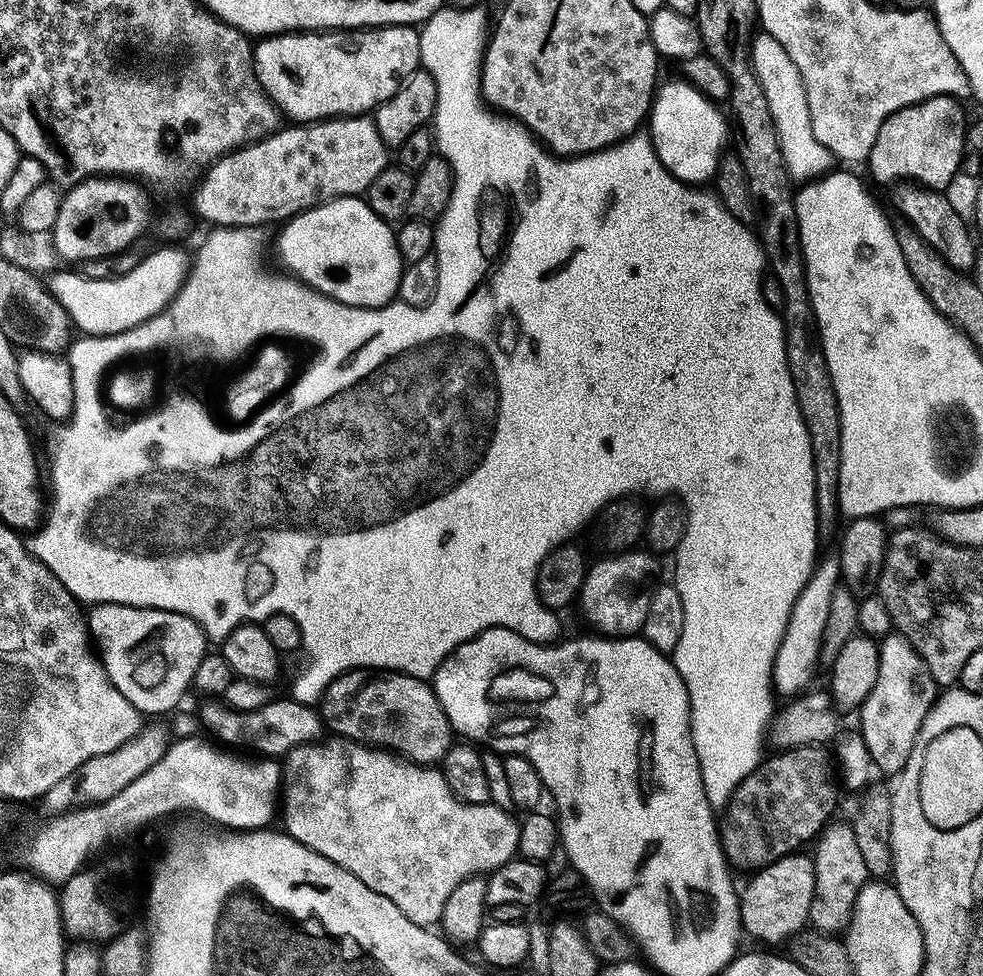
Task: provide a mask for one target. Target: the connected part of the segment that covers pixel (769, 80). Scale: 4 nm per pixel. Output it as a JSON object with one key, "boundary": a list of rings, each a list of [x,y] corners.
{"boundary":[[[760,30],[751,37],[750,59],[753,74],[757,76],[766,96],[780,143],[782,158],[793,181],[811,182],[827,173],[833,167],[834,157],[818,138],[814,138],[814,126],[810,126],[810,106],[806,102],[806,86],[802,86],[802,74],[790,59],[790,54],[782,50],[782,42],[769,32]]]}

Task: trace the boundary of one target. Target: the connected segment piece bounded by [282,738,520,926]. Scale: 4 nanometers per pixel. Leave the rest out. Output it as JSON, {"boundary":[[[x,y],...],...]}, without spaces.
{"boundary":[[[332,738],[329,744],[325,742],[313,742],[310,744],[299,744],[297,748],[291,748],[287,756],[282,760],[282,816],[284,812],[284,824],[289,836],[293,836],[298,842],[302,842],[310,850],[314,850],[328,858],[342,868],[354,874],[370,890],[382,894],[382,898],[390,898],[406,918],[415,924],[425,926],[439,925],[442,906],[446,906],[446,898],[450,898],[454,886],[471,876],[484,876],[490,874],[498,866],[502,866],[508,860],[517,855],[520,846],[520,826],[517,817],[512,812],[503,812],[498,806],[491,802],[485,804],[468,804],[461,801],[451,792],[446,778],[441,769],[436,766],[417,766],[411,760],[405,760],[387,750],[369,750],[365,745],[356,744],[353,740],[343,738]]]}

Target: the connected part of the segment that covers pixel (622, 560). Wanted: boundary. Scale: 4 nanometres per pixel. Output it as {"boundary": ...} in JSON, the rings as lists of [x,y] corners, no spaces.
{"boundary":[[[640,550],[605,555],[605,560],[589,567],[578,597],[578,609],[593,633],[609,638],[632,638],[646,622],[652,589],[658,583],[657,557],[648,550],[636,551]]]}

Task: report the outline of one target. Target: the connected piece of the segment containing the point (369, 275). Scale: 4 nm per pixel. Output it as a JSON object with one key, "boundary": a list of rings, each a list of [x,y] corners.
{"boundary":[[[342,196],[339,200],[327,200],[316,208],[307,208],[283,225],[276,240],[276,252],[287,271],[300,283],[316,292],[349,304],[352,308],[382,308],[397,299],[402,273],[402,259],[393,225],[384,220],[360,196]]]}

